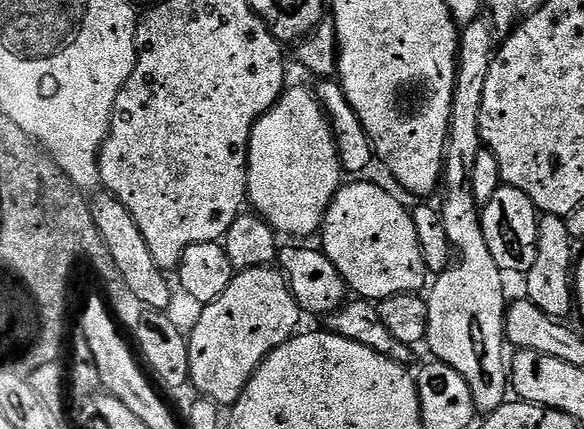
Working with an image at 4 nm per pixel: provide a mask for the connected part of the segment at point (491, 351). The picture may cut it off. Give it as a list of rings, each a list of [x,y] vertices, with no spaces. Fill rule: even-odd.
[[[478,18],[464,25],[459,36],[457,53],[457,85],[451,106],[449,144],[445,148],[443,192],[445,201],[439,204],[447,238],[455,246],[455,259],[427,292],[429,321],[428,341],[434,357],[440,363],[459,370],[469,386],[478,413],[494,412],[506,403],[511,392],[511,376],[507,371],[507,341],[505,339],[505,280],[501,267],[487,250],[483,238],[481,208],[471,190],[471,170],[483,147],[479,130],[479,110],[483,110],[483,86],[487,86],[487,70],[499,47],[499,36],[488,19]]]

